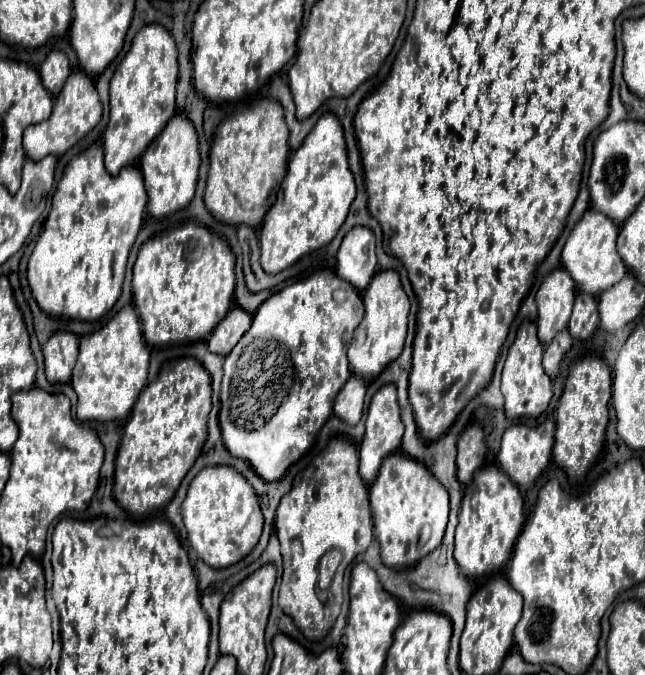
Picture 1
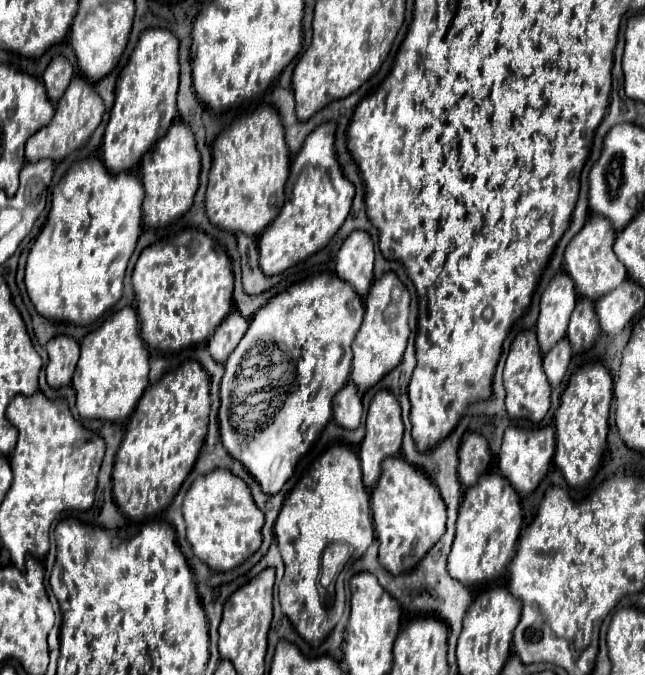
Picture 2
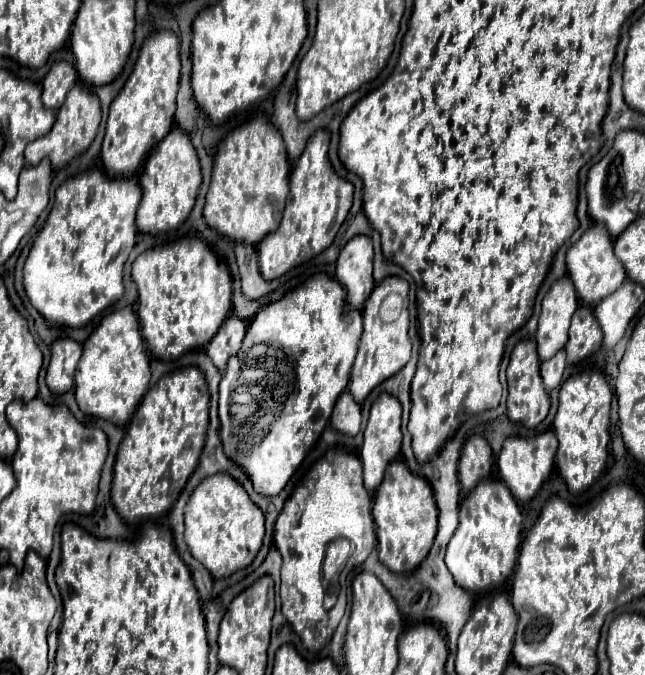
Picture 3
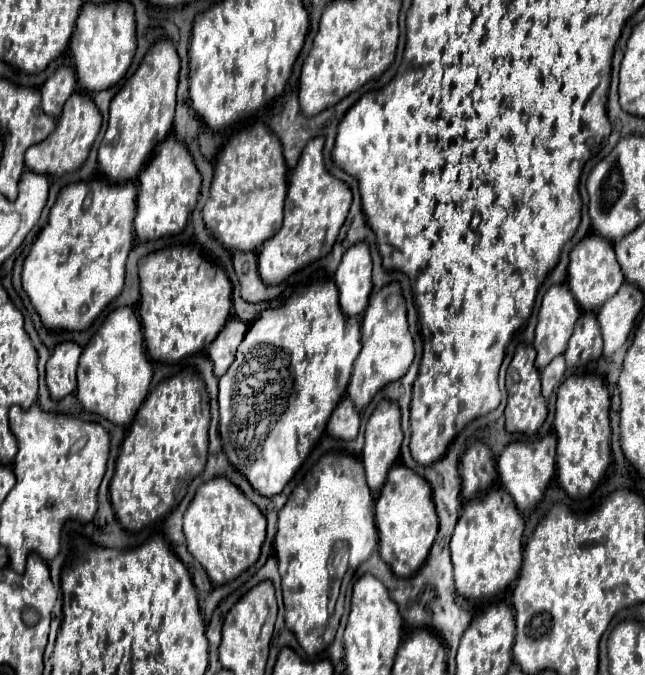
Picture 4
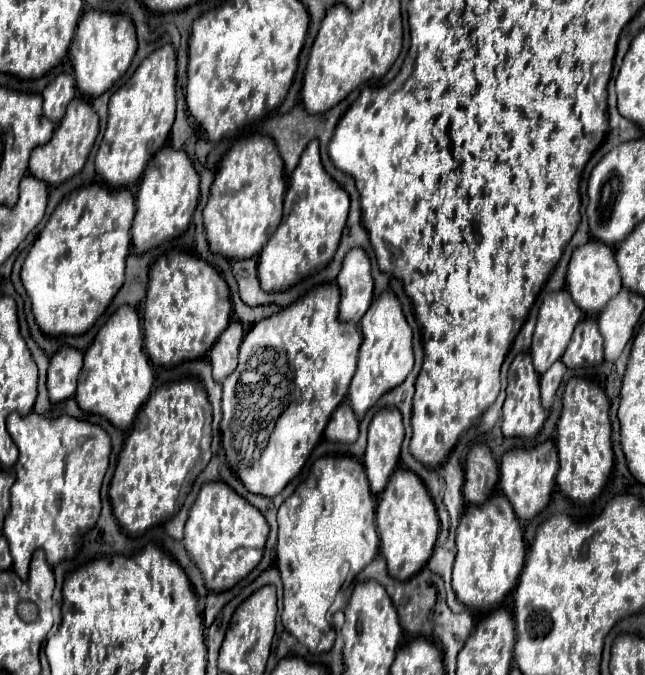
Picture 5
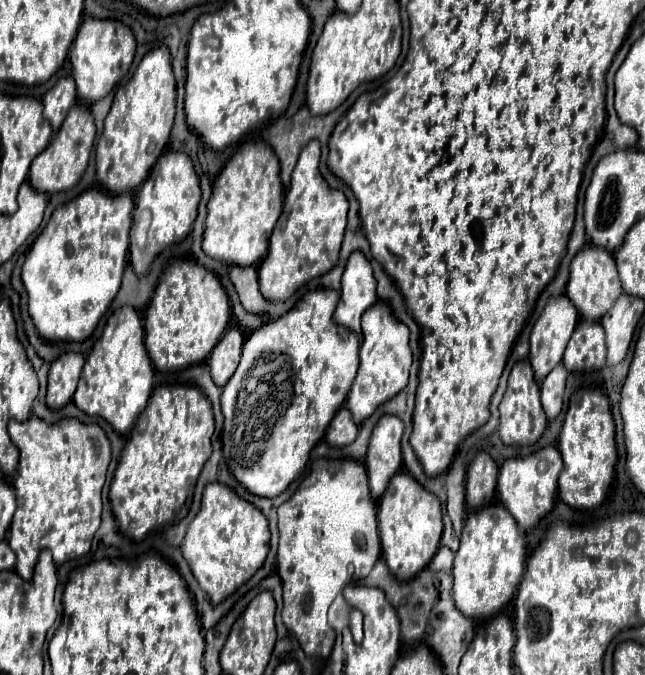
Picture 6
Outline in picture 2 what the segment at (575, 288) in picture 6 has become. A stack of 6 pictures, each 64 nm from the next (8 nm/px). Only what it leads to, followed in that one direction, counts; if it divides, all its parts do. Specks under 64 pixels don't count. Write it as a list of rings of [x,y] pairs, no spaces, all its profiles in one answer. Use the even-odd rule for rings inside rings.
[[[588,216],[584,228],[568,244],[564,252],[564,270],[568,272],[568,276],[572,276],[580,296],[598,300],[620,286],[628,276],[624,264],[620,264],[620,260],[616,260],[616,254],[612,252],[614,238],[616,232],[612,232],[612,224],[608,224],[608,220],[600,220],[600,216]]]

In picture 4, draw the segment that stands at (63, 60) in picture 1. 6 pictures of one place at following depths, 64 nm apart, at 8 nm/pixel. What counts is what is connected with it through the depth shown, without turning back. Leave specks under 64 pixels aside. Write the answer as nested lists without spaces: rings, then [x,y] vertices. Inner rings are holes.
[[[58,68],[42,86],[42,110],[58,118],[62,114],[62,108],[70,94],[76,90],[76,76],[70,68]]]

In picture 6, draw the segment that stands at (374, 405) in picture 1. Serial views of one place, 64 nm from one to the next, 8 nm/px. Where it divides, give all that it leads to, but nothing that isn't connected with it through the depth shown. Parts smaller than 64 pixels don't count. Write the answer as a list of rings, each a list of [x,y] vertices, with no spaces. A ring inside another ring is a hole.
[[[382,416],[372,432],[366,468],[374,500],[380,500],[390,478],[402,468],[402,432],[404,422],[398,416]]]

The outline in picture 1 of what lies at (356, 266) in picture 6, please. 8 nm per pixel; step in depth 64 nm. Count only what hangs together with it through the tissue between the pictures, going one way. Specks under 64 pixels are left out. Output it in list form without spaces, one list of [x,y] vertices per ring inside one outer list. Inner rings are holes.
[[[352,228],[336,254],[336,274],[350,282],[358,292],[364,292],[376,270],[374,234],[370,228]]]

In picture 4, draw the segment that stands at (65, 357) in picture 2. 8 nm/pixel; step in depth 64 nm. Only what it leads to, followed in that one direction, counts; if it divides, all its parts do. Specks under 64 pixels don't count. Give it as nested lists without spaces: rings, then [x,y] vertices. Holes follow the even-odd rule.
[[[62,342],[54,348],[46,364],[46,384],[52,400],[60,400],[76,390],[76,368],[82,348],[74,342]]]

